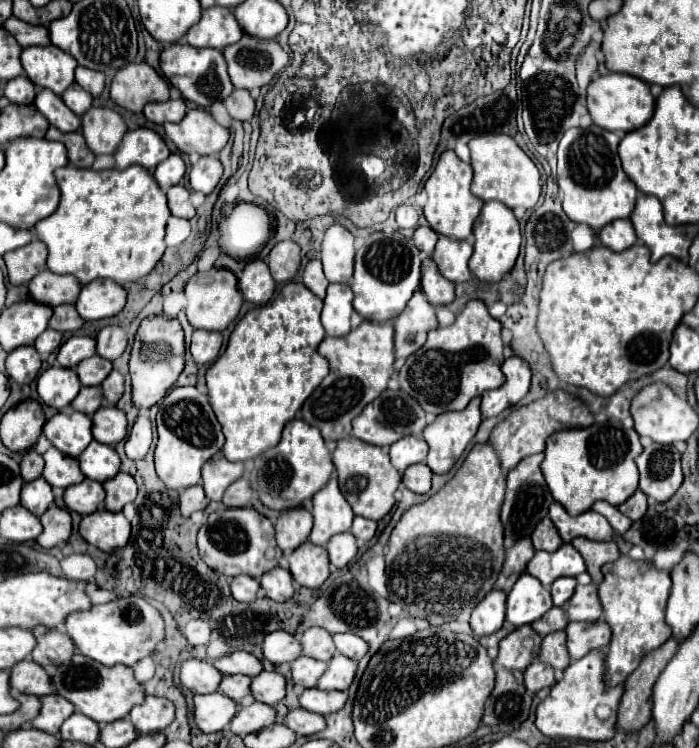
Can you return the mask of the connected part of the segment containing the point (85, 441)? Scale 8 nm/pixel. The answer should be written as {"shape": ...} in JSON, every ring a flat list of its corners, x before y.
{"shape":[[71,407,53,415,45,423,43,433,59,451,71,457,77,457,79,453,83,453,85,447,93,441,91,419,85,413,79,413]]}

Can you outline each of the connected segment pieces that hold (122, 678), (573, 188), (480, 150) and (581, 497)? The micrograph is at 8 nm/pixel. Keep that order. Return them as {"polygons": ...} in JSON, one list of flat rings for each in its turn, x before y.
{"polygons":[[[75,651,73,659,69,659,67,663,57,665,57,669,51,675,51,683,57,691,57,695,65,697,67,701,71,701,75,705,75,711,87,715,89,719,93,719,99,725,117,721,117,719,125,719,131,711,133,705,143,703,145,693,141,691,137,679,133,677,133,669,131,667,123,667,123,665,113,665,107,667,103,663,97,663,85,655,81,655,79,651]],[[591,125,587,129,573,127,563,135,559,143,557,183,563,195,563,211,571,221,593,227,595,233,599,233,607,223,615,219,629,219,635,207,637,187,621,169,617,153,619,143,621,137,617,133,599,125]],[[481,135,468,143,471,149,471,167,475,171,471,193,483,201,501,201,507,207,533,209,541,195,541,175,529,155,505,135]],[[609,419,605,423,593,423,585,429,557,431,547,439,545,459,541,463,543,477,555,501,559,501,569,515,579,515,599,499,621,505,637,489,639,473,635,457,643,451,639,435,633,429,621,425,621,421]]]}

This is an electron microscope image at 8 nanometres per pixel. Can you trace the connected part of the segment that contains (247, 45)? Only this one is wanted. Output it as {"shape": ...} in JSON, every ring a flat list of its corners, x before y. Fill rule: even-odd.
{"shape":[[243,35,239,43,227,47,223,51,231,83,237,89,255,89,267,85,287,63,289,55,283,47,271,39,255,39,251,35]]}

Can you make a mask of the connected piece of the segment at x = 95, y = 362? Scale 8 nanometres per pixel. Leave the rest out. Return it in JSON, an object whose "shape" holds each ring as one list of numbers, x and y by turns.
{"shape":[[99,355,83,359,75,367,75,371,77,371,83,385,101,385,105,381,105,377,111,373,111,369,113,369,111,361,99,357]]}

